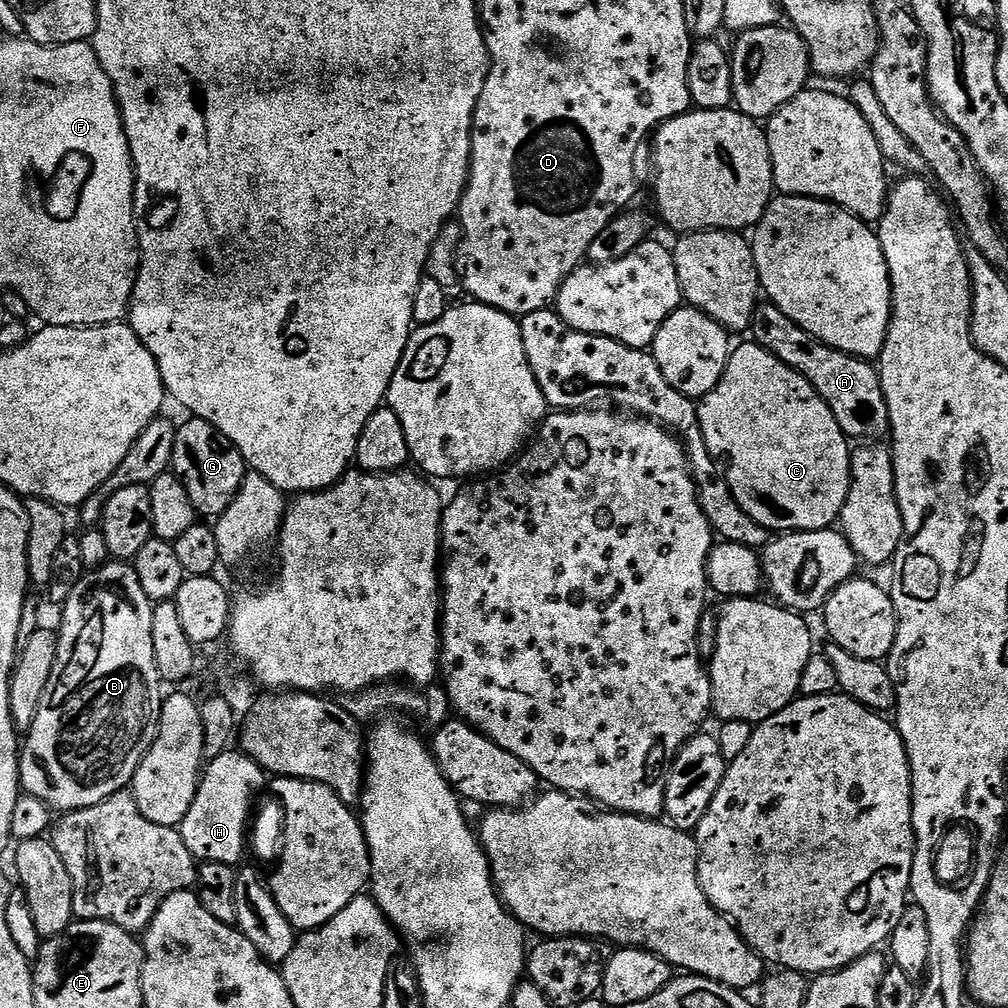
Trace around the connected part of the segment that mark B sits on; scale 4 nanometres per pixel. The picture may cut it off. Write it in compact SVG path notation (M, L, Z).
M109 562L89 571L80 579L78 586L70 594L68 601L62 605L64 612L60 616L58 627L58 658L54 662L54 674L50 674L50 682L46 686L46 694L42 698L42 706L38 706L38 718L34 718L32 729L22 740L20 750L20 786L27 795L46 802L49 808L60 814L77 812L90 806L98 806L102 801L110 799L118 792L125 791L131 785L134 774L142 762L142 758L150 750L160 725L160 711L164 705L165 693L160 692L162 681L158 674L158 662L154 658L154 634L152 633L153 601L146 598L142 591L142 582L138 582L135 567L128 562Z

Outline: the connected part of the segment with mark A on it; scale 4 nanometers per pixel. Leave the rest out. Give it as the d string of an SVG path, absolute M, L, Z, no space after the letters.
M771 302L757 303L752 315L750 336L754 343L765 348L774 358L778 358L786 366L794 369L799 376L805 376L811 382L814 390L826 402L826 406L830 406L834 418L838 418L838 426L845 436L853 441L860 440L856 442L876 442L879 441L876 440L879 436L887 437L889 435L888 407L886 398L882 394L880 373L869 361L862 360L858 356L850 356L845 352L837 352L827 344L821 344L810 333L803 332L790 318L786 318L786 314L782 314L782 310L778 310Z

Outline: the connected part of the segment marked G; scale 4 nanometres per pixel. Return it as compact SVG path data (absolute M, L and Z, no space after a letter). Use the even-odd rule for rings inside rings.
M188 418L176 429L171 471L182 482L197 517L218 518L234 502L246 475L242 454L213 424L205 420Z

